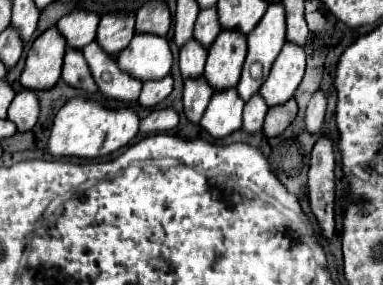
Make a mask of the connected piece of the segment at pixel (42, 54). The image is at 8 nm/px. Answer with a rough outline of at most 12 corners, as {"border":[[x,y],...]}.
{"border":[[57,27],[39,35],[19,83],[31,91],[55,87],[67,45]]}

